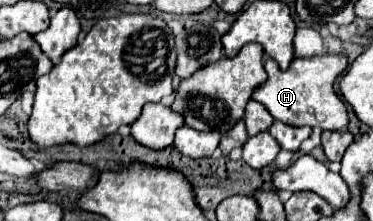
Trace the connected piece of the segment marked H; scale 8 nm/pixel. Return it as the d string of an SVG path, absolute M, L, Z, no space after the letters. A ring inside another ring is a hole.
M323 54L315 58L295 58L291 66L281 72L279 66L267 58L265 72L267 82L253 92L253 100L263 104L269 114L279 122L313 122L313 124L293 124L293 126L319 126L321 130L347 130L347 108L333 90L333 82L347 68L345 54ZM325 80L325 84L321 84ZM295 118L295 120L281 120Z

